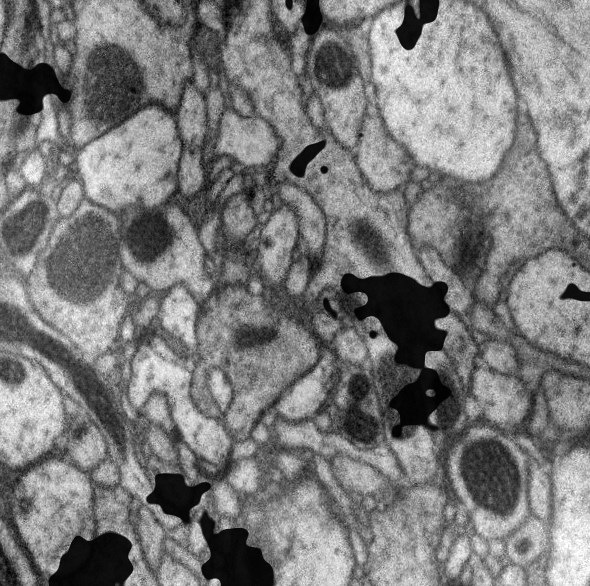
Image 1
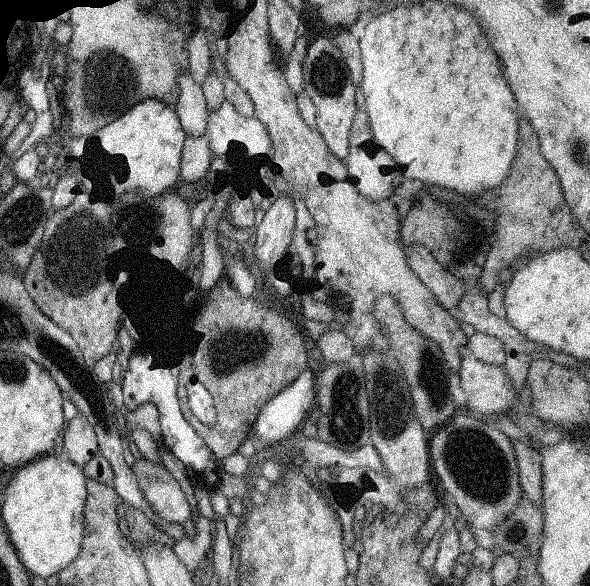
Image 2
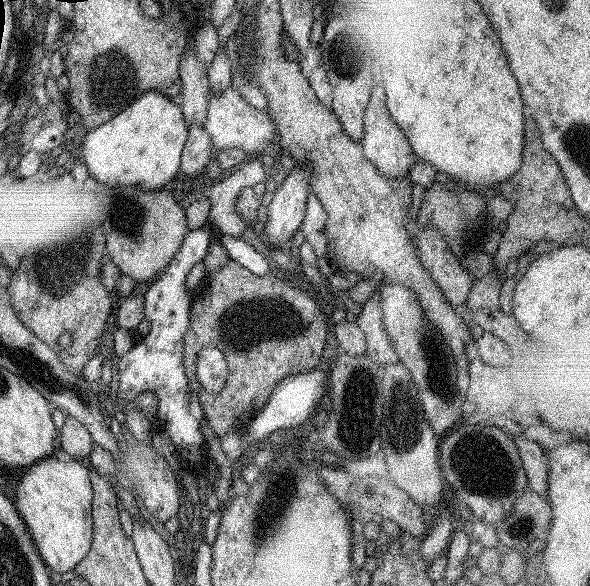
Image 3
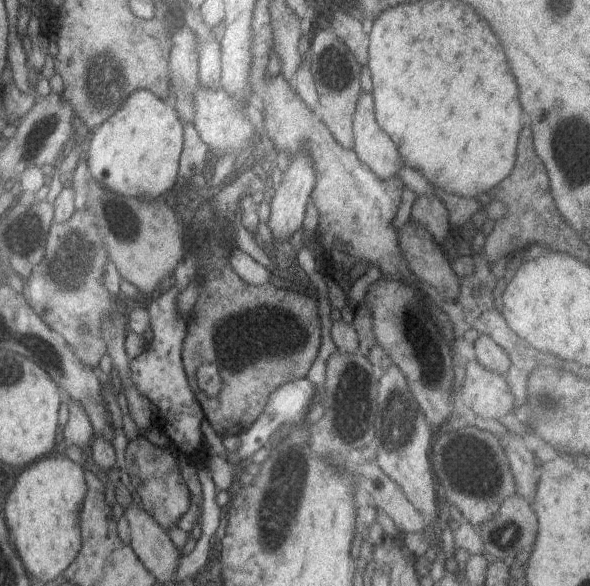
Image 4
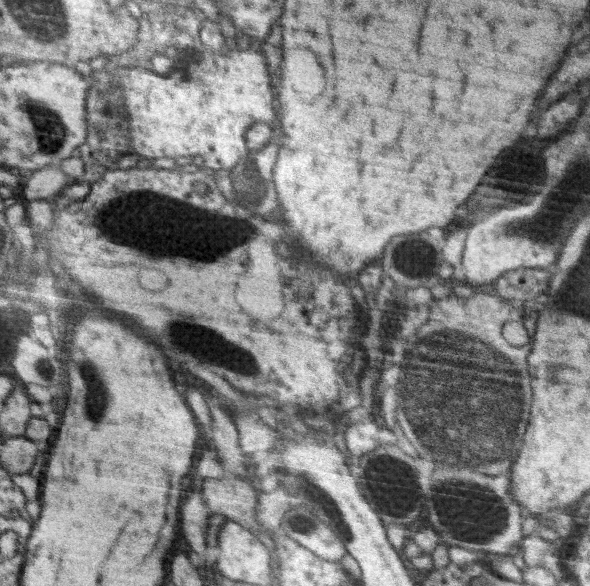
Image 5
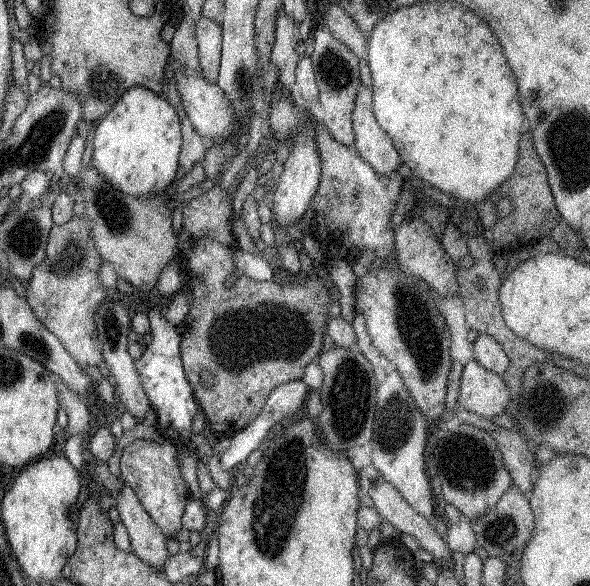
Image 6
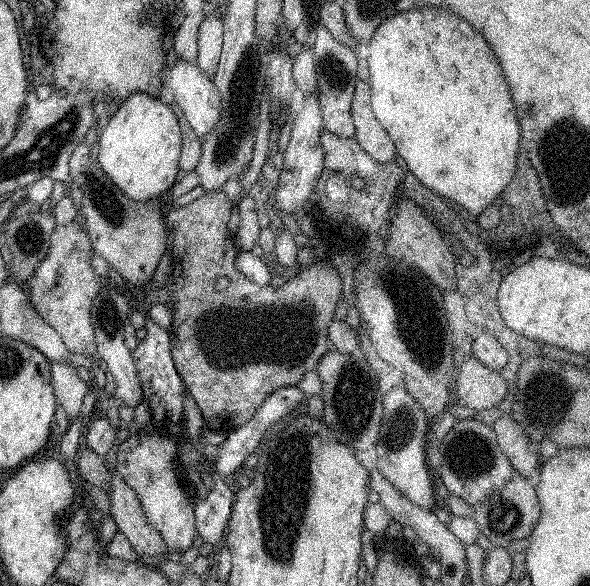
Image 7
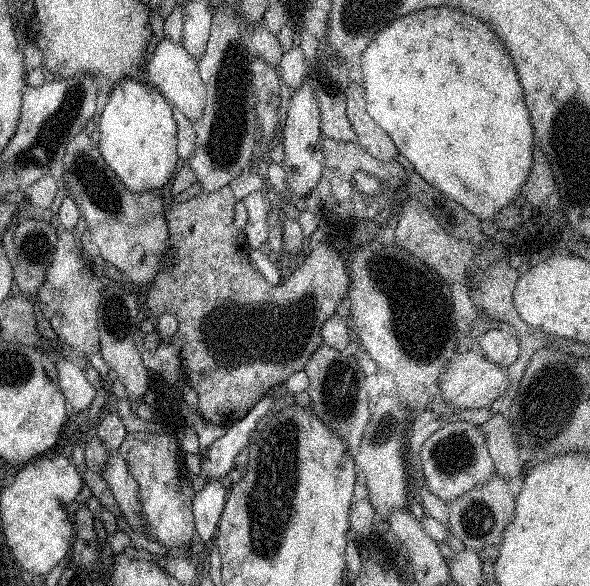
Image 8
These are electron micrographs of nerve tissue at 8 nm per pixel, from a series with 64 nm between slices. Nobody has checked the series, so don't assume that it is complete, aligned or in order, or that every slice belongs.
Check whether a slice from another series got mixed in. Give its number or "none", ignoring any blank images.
5

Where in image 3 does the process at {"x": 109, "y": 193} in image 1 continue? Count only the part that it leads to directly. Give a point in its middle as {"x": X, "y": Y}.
{"x": 138, "y": 147}

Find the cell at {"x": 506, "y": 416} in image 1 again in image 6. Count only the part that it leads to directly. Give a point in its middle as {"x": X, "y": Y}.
{"x": 482, "y": 393}

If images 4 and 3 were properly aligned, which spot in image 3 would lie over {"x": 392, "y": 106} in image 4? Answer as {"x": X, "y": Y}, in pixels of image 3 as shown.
{"x": 401, "y": 96}

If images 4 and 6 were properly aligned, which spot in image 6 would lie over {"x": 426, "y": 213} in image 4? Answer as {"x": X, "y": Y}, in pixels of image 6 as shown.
{"x": 426, "y": 213}

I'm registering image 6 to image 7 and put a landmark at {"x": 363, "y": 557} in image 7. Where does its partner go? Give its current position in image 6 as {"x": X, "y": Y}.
{"x": 358, "y": 561}

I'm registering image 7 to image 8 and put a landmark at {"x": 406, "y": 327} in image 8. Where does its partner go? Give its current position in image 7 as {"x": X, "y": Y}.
{"x": 406, "y": 328}

